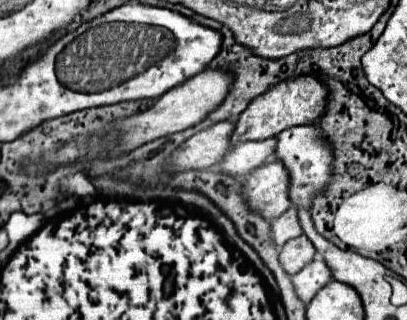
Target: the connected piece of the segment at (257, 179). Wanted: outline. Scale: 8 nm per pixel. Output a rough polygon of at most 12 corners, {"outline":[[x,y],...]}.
{"outline":[[281,161],[245,181],[251,209],[275,219],[291,207],[289,171]]}

